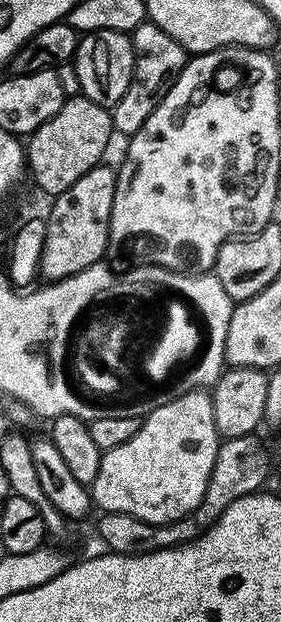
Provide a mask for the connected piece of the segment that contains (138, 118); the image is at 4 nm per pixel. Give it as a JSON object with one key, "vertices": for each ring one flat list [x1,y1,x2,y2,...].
{"vertices":[[150,20,142,22,135,29,131,34,131,43,135,49,133,80,129,80,125,96,121,96,121,100,117,100,117,104,110,107,111,129,116,135,124,134,124,136,136,134,141,124,145,124,145,120,153,116,153,108,157,108,157,104,165,100,169,88,173,88,177,76,181,76,189,61,187,50,181,48,181,44,173,40,173,36,161,32,161,28,157,28,157,24,153,24]]}

